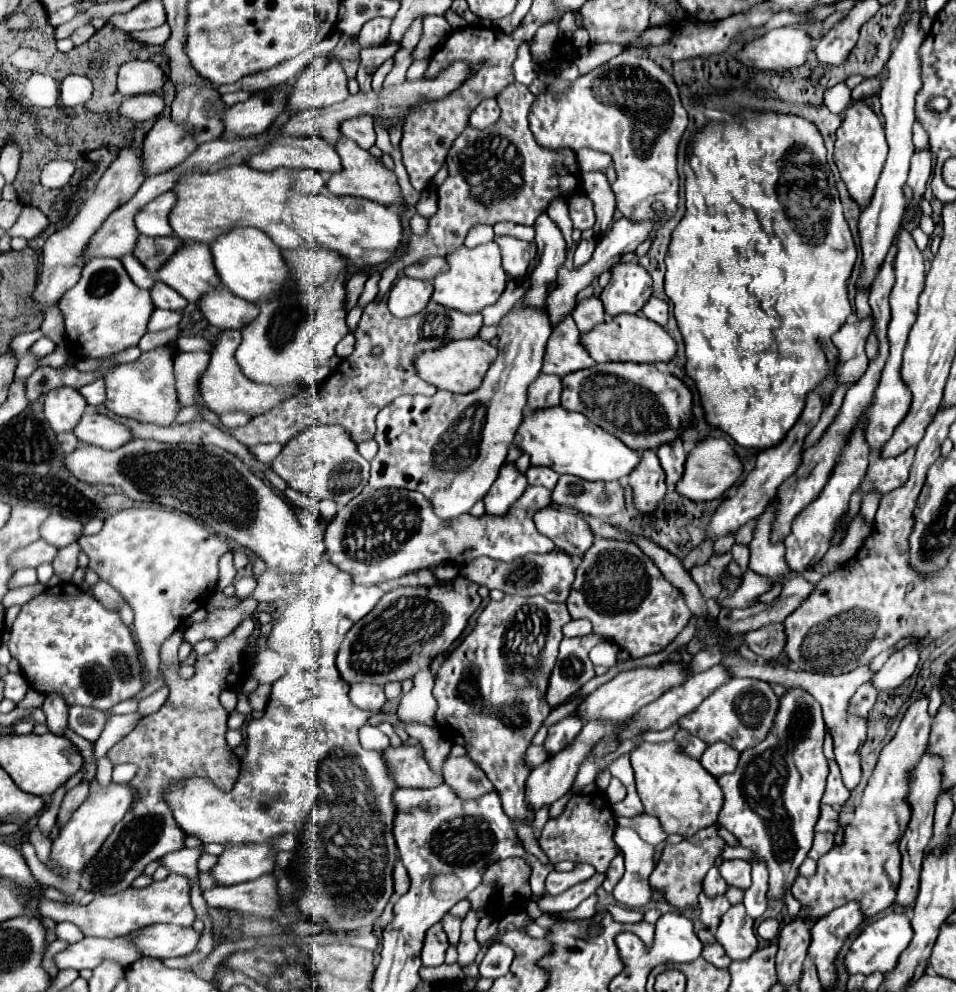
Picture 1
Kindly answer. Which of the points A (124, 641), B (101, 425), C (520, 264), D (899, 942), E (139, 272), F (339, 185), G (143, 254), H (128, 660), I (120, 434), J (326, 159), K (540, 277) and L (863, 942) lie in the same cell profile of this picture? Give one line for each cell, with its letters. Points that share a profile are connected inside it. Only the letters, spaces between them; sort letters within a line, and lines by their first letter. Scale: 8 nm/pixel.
A H
B I
C
D L
E
F
G
J
K

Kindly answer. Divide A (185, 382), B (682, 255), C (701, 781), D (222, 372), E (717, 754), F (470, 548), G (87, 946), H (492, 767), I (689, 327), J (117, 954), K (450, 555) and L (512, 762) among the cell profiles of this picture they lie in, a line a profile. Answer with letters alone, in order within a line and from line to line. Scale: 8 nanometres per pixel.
A
B I
C
D
E
F K
G J
H L

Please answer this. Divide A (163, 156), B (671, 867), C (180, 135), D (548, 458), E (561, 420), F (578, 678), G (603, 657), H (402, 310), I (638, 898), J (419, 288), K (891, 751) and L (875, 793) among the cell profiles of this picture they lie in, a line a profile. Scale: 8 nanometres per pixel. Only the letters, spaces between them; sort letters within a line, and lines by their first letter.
A C
B
D E
F
G
H J
I
K L

